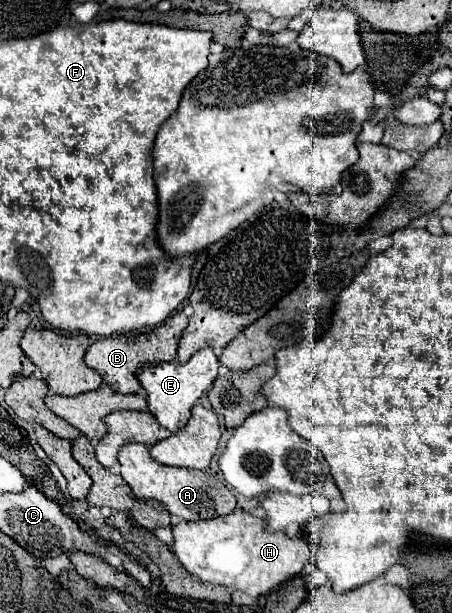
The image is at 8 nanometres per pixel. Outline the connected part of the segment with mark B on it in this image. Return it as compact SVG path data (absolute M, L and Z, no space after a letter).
M178 310L172 316L168 316L166 324L154 328L152 332L146 334L138 334L138 336L116 336L116 338L100 338L96 340L86 356L84 362L96 370L106 384L110 384L116 392L120 394L136 394L140 392L140 382L136 378L136 370L144 364L156 364L156 362L170 362L176 358L176 348L178 348L178 340L182 338L184 328L188 326L188 316Z

